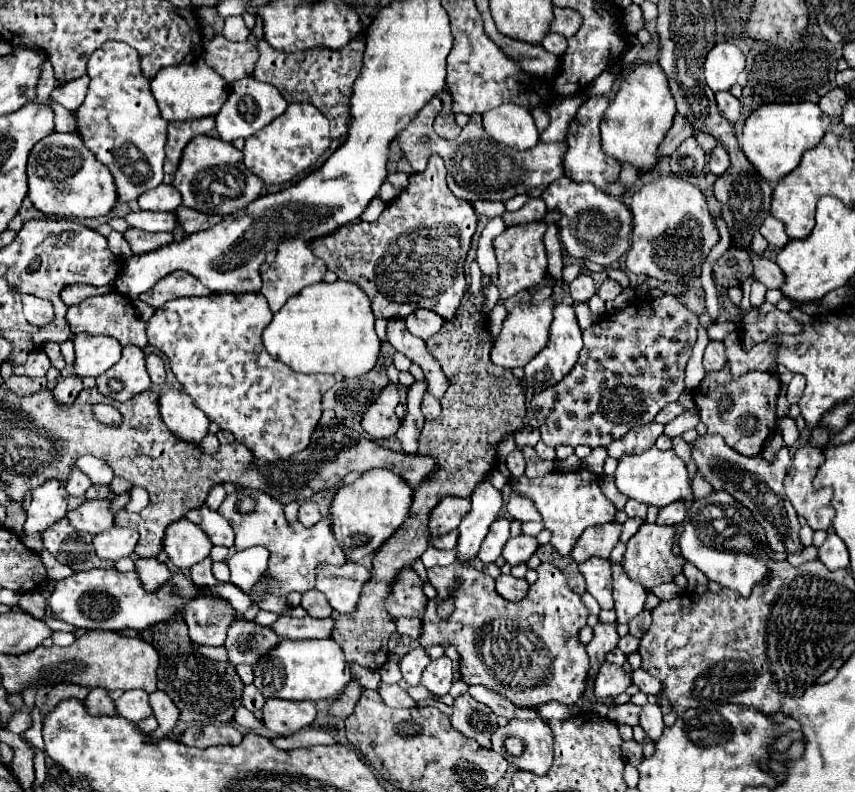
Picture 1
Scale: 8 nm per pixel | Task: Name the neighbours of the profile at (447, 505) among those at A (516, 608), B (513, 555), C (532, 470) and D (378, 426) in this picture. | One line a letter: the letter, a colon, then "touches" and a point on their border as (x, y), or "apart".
A: apart
B: apart
C: apart
D: apart

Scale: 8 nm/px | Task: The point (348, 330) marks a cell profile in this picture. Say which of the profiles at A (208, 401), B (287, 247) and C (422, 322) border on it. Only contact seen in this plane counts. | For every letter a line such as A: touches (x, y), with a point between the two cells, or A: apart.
A: touches (283, 361)
B: touches (297, 293)
C: apart

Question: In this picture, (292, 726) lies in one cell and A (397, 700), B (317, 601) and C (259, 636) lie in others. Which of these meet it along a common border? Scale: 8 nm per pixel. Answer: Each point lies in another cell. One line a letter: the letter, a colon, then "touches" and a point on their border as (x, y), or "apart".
A: apart
B: apart
C: apart

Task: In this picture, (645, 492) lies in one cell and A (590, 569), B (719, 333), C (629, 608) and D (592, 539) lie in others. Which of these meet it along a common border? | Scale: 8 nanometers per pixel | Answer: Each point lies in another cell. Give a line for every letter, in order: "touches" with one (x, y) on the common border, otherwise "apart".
A: apart
B: apart
C: apart
D: apart

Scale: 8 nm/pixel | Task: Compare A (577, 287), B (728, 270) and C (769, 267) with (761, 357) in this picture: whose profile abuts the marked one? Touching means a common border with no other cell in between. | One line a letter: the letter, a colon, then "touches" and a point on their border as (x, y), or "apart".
A: apart
B: apart
C: apart

